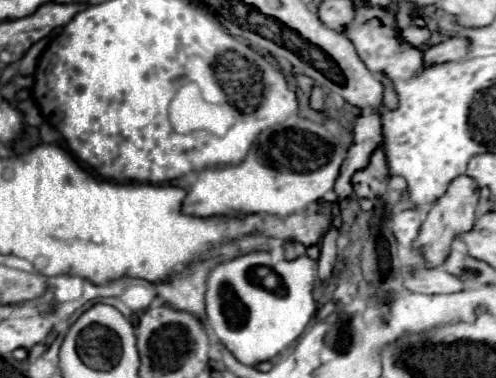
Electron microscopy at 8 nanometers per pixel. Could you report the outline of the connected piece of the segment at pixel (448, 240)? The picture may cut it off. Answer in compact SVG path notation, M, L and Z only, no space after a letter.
M457 176L443 198L439 198L433 208L429 210L427 214L427 220L423 222L421 226L421 232L417 236L417 240L413 242L413 248L419 250L423 254L423 264L425 268L437 268L441 266L449 252L451 252L451 244L453 240L463 234L463 232L469 232L473 230L475 226L475 208L477 208L477 202L479 202L479 190L475 188L475 182L469 178L469 176Z

